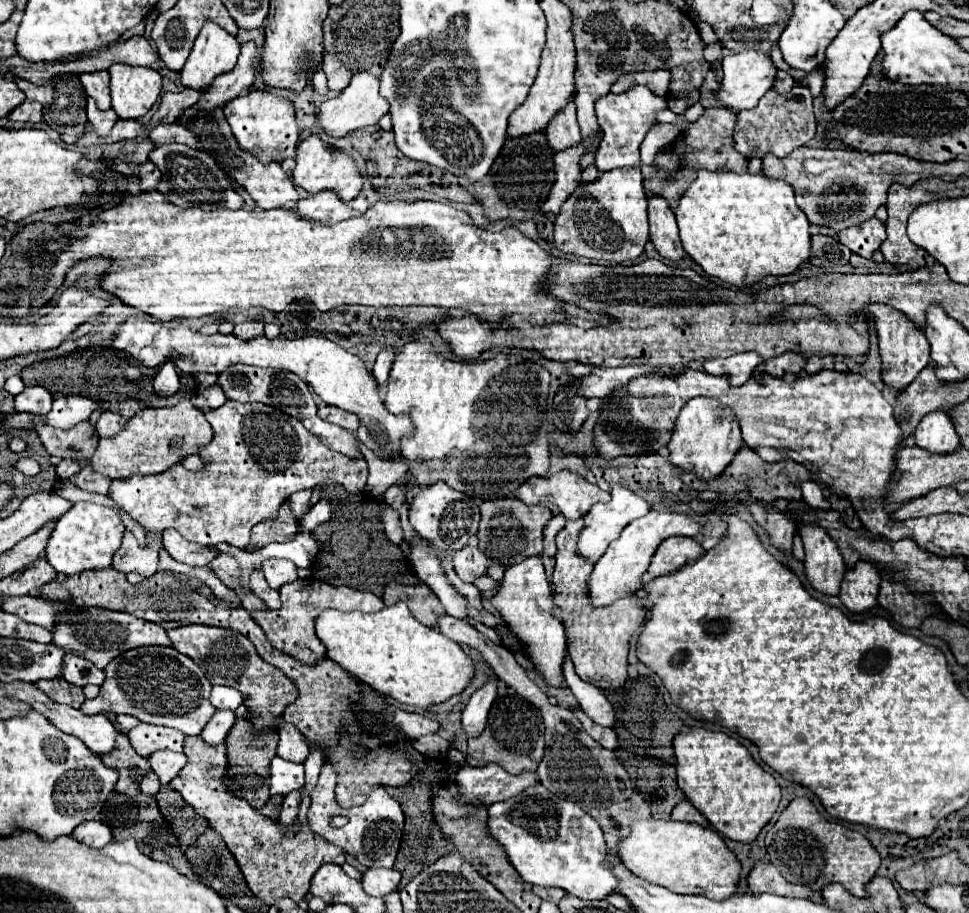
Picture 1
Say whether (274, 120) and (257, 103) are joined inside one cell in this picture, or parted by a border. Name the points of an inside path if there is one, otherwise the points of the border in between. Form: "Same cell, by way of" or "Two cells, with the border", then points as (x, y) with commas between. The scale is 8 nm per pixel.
Same cell, by way of (263, 112)

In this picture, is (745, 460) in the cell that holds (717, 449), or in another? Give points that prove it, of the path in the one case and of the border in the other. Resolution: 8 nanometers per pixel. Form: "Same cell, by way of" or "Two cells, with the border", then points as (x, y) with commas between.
Two cells, with the border (675, 468), (695, 473), (704, 481), (716, 480), (730, 466), (733, 458), (737, 455), (738, 449), (741, 449), (744, 445)

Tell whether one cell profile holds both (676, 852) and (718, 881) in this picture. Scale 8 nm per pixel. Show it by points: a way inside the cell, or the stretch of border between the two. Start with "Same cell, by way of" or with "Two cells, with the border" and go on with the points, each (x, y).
Same cell, by way of (698, 865)

